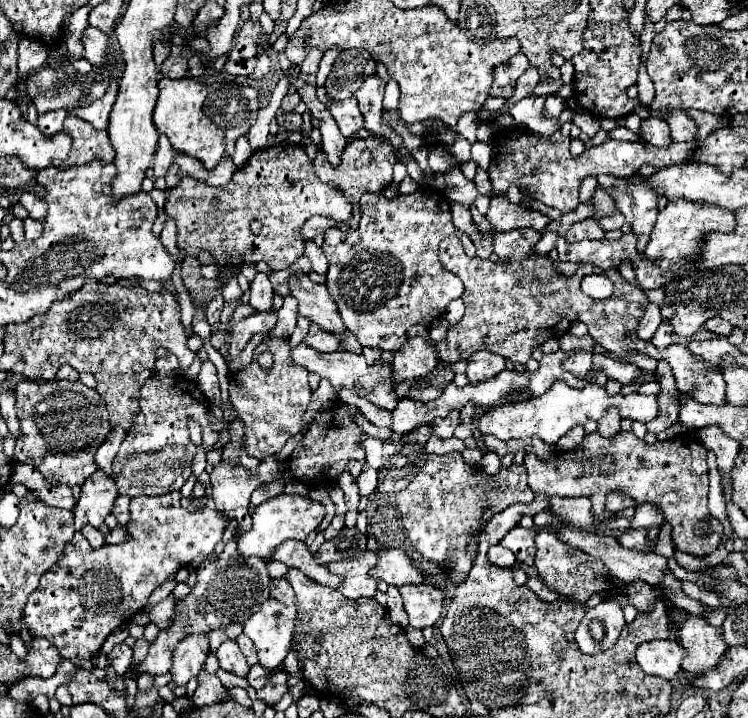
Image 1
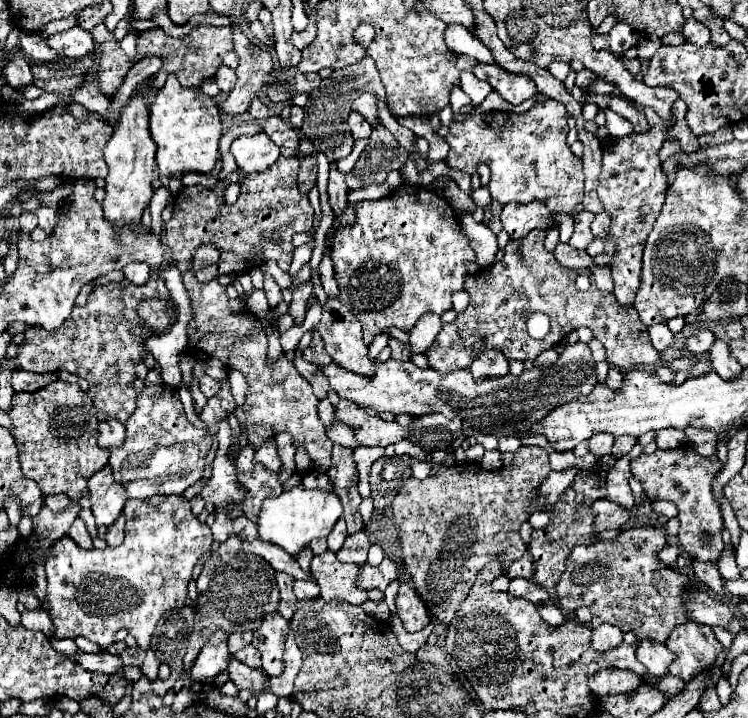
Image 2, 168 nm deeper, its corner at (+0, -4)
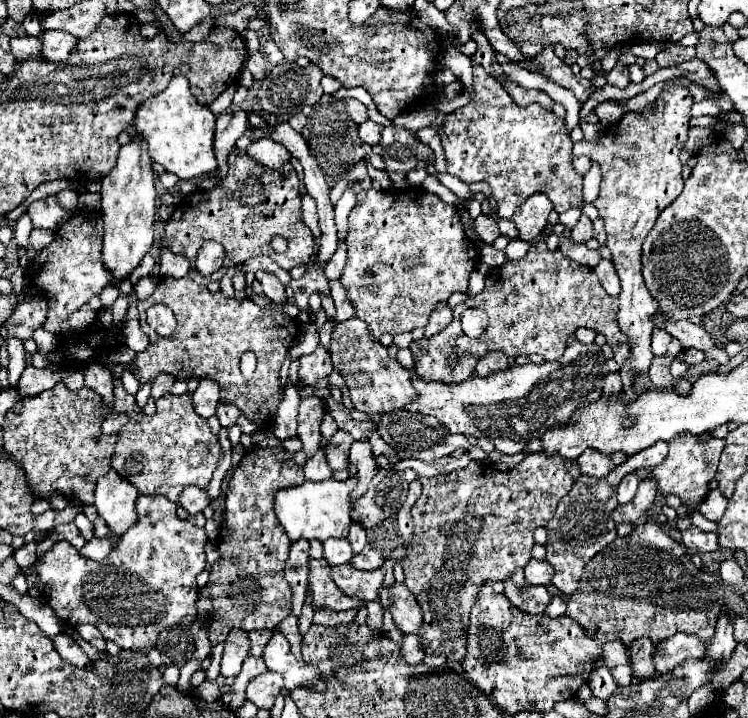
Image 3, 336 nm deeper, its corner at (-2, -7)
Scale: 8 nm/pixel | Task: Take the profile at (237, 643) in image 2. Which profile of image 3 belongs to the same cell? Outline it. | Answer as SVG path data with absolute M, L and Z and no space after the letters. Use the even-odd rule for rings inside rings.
M263 629L263 631L251 631L247 637L249 637L249 643L251 643L249 655L261 657L263 647L265 647L265 645L267 645L267 641L271 639L271 631L267 631L267 629Z

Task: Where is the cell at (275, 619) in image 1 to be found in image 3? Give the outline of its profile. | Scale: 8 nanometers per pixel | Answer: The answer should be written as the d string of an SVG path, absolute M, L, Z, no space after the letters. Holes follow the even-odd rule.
M279 629L273 631L273 637L265 645L263 659L265 659L267 669L283 675L285 689L289 689L289 691L293 691L295 687L303 687L303 685L317 687L317 691L325 689L325 683L319 677L319 669L307 665L305 661L295 659L291 649L289 649L287 637Z

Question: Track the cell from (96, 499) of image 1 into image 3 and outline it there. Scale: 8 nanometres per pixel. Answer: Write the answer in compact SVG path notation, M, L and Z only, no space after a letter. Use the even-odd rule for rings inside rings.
M113 469L99 477L95 487L95 507L105 519L111 535L123 535L135 523L135 499L139 491Z

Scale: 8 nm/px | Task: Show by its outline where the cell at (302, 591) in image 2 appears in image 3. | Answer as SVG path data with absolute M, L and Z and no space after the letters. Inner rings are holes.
M317 609L313 615L313 623L321 623L321 625L339 625L339 623L349 623L353 621L357 615L357 609L353 611L345 611L345 613L335 613L331 609Z

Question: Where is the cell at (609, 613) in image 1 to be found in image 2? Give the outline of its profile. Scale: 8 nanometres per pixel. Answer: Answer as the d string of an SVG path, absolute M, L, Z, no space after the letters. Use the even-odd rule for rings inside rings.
M601 624L597 630L593 630L593 648L599 652L617 648L623 642L623 632L617 626Z

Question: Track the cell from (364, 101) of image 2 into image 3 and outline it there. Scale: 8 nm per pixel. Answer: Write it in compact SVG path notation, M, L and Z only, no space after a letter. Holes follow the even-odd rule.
M347 99L345 105L347 105L349 117L351 117L357 125L363 123L363 121L367 121L367 107L365 107L361 101L357 101L357 99Z

